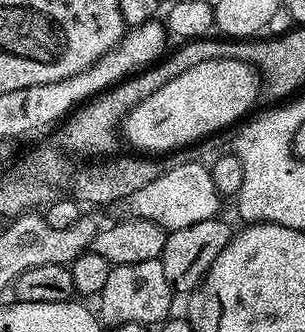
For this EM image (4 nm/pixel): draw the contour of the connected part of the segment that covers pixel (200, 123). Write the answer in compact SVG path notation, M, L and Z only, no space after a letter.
M205 61L145 97L123 119L121 135L127 138L128 148L139 153L175 152L222 132L230 123L238 124L259 95L261 99L261 77L255 68L241 61Z

